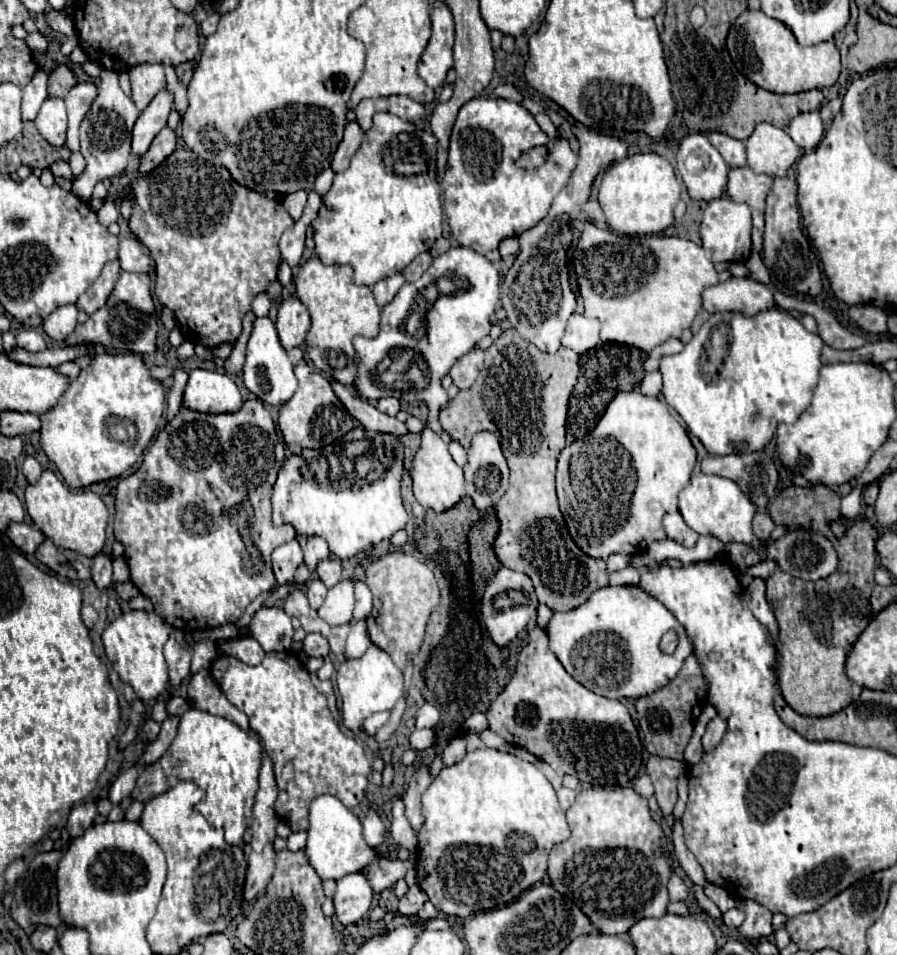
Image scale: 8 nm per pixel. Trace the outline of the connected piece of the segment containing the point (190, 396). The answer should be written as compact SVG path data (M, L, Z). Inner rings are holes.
M195 369L189 373L189 381L183 393L183 405L187 409L209 415L237 413L243 407L243 397L229 375Z

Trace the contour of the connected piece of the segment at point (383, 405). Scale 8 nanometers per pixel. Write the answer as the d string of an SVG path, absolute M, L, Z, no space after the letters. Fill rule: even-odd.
M385 397L385 399L377 401L377 409L379 409L381 413L387 413L387 415L395 417L395 415L399 413L399 401L397 401L395 397Z

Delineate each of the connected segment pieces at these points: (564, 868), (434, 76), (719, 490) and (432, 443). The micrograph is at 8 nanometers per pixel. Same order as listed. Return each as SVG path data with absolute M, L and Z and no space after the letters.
M591 785L577 795L575 805L567 811L571 837L553 847L549 855L551 885L577 901L585 915L601 933L623 935L643 917L663 917L667 913L667 881L671 875L671 859L665 853L665 835L653 821L647 799L639 797L630 786Z
M443 1L433 3L431 23L433 23L433 35L429 39L425 53L421 55L417 73L429 87L437 89L445 81L447 71L453 67L455 23L449 7Z
M695 473L691 483L679 493L679 511L685 523L699 535L713 535L723 543L747 543L761 549L761 539L757 539L751 529L755 505L741 493L735 481L717 475Z
M425 427L425 431L421 433L423 441L421 441L421 449L417 451L415 459L413 459L413 493L415 499L427 509L431 507L435 513L447 511L451 509L457 501L461 501L465 497L465 479L463 479L463 469L455 465L447 443L443 443L441 437L437 437L429 427Z

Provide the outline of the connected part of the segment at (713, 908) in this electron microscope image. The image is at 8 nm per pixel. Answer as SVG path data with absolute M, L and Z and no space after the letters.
M693 885L691 887L691 891L693 891L693 895L695 895L695 899L697 899L697 903L699 903L699 907L711 917L711 919L721 919L721 911L717 909L717 905L703 893L703 887L701 885Z

